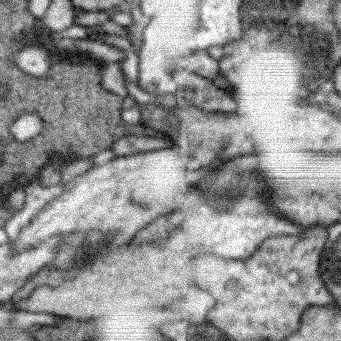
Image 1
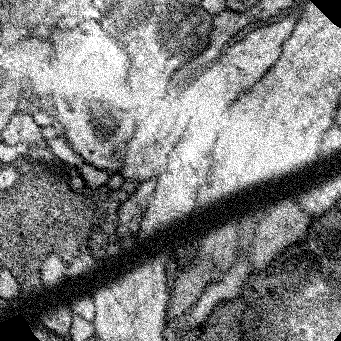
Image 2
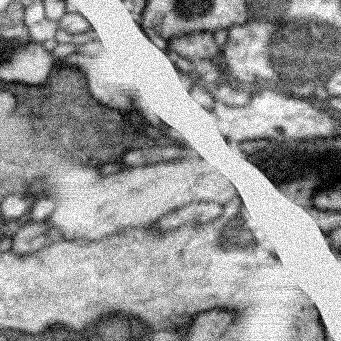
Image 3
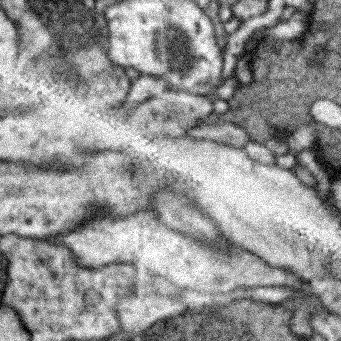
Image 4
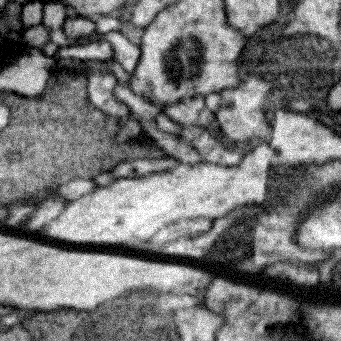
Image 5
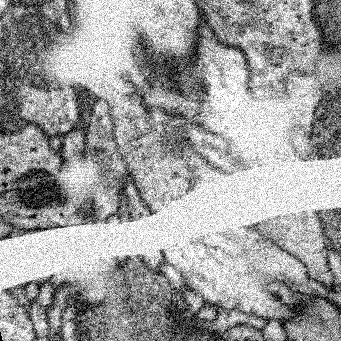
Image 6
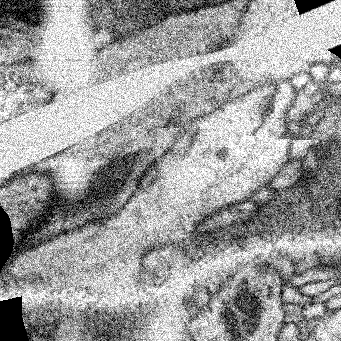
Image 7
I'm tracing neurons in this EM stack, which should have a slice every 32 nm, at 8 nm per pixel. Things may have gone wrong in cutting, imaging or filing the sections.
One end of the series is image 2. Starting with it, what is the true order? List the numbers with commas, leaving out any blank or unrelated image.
2, 4, 6, 1, 7, 5, 3

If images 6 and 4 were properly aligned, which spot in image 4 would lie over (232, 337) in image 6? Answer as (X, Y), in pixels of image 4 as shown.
(339, 186)

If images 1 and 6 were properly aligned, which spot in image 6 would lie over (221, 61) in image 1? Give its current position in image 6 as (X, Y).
(63, 133)

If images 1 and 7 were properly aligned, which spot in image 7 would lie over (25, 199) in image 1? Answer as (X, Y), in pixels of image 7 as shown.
(286, 127)

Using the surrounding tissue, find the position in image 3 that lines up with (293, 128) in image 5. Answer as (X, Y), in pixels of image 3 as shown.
(295, 111)

